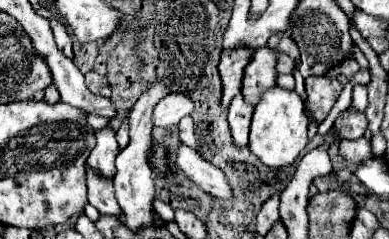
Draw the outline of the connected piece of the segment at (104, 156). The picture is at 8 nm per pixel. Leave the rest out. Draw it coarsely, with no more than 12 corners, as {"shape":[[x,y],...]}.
{"shape":[[112,127],[96,131],[98,143],[88,165],[102,177],[114,177],[118,155]]}

